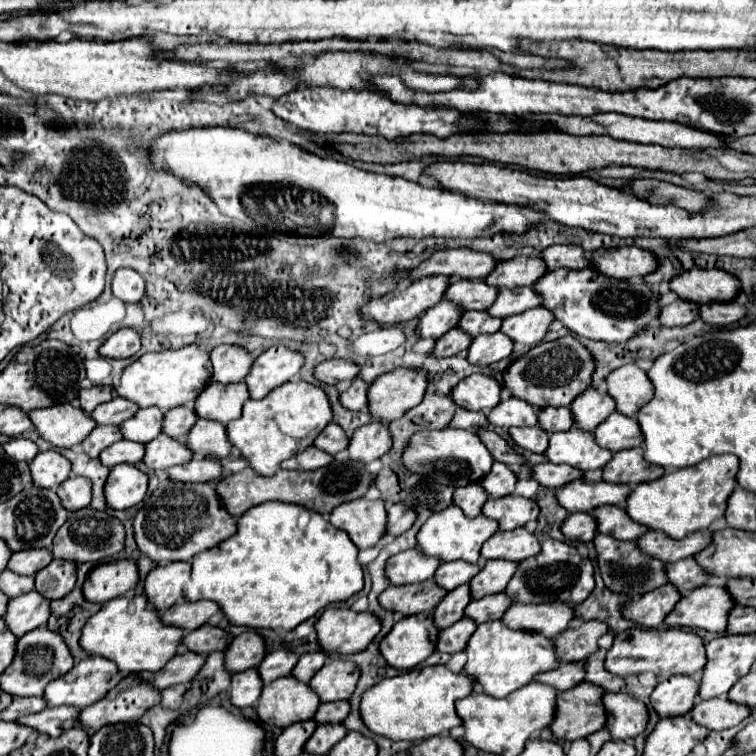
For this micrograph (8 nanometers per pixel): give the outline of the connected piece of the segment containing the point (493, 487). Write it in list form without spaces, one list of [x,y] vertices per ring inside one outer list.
[[[496,461],[492,465],[492,471],[480,483],[482,483],[482,487],[486,489],[486,493],[490,497],[504,497],[504,495],[512,495],[514,493],[516,475],[504,463]]]

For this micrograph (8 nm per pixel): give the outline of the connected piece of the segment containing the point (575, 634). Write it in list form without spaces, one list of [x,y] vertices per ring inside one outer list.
[[[586,621],[580,627],[568,627],[556,637],[556,653],[562,663],[584,661],[598,651],[598,639],[608,633],[608,625],[602,621]]]

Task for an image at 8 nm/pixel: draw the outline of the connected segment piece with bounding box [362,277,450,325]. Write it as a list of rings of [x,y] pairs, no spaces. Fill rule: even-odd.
[[[422,277],[420,281],[412,281],[406,287],[398,287],[396,291],[366,303],[362,317],[374,319],[382,325],[410,321],[440,303],[448,285],[448,277]]]

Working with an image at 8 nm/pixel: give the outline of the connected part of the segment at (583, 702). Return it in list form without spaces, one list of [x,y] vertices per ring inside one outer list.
[[[580,683],[558,695],[558,711],[552,721],[552,733],[558,739],[582,739],[606,727],[606,709],[602,705],[604,689],[592,683]]]

